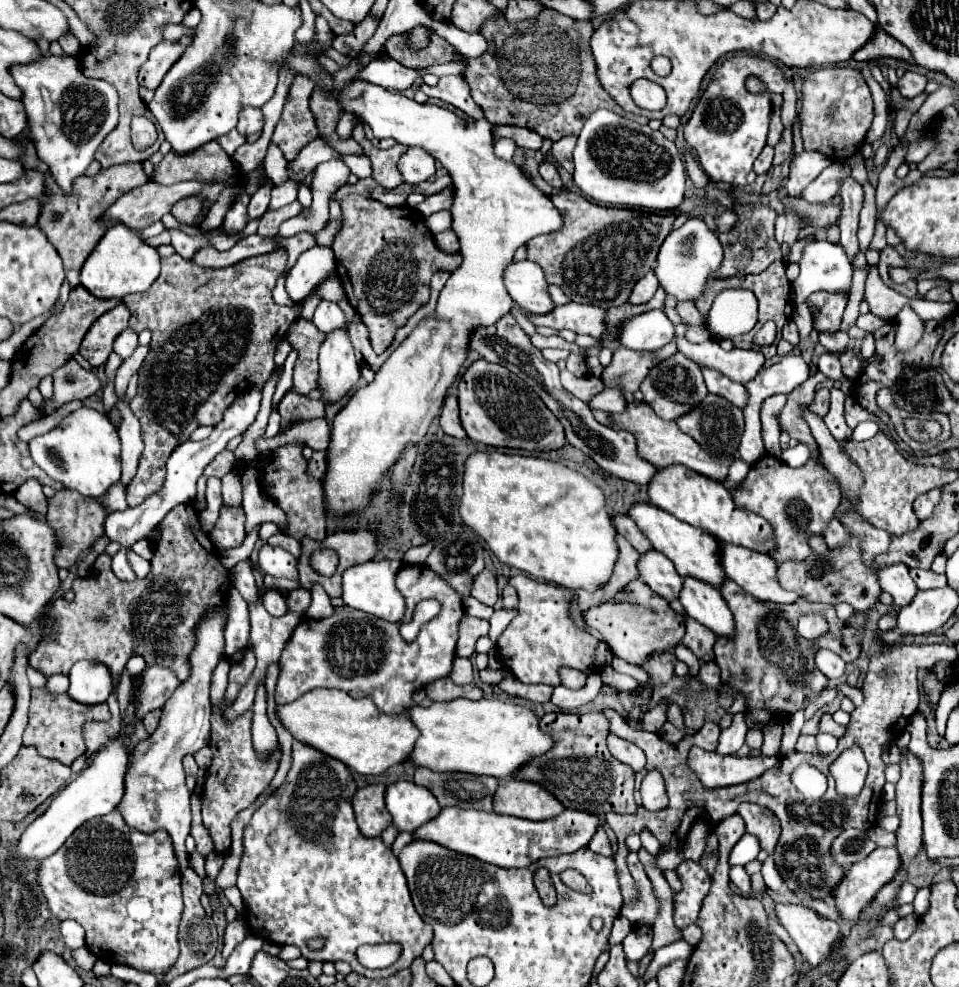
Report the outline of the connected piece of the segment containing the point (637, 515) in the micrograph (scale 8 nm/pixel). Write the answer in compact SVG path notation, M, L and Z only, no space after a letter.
M636 502L630 506L628 516L636 522L636 526L646 534L646 538L650 540L650 544L660 550L662 554L666 554L680 576L694 576L694 578L702 578L704 582L712 584L712 586L720 586L724 582L724 574L722 568L718 566L718 540L710 534L706 534L704 530L698 530L678 518L674 518L670 512L662 512L658 506L648 504L648 502Z

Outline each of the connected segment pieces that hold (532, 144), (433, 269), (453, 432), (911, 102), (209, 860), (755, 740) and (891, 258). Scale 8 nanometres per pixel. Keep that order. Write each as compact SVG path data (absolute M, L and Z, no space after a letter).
M500 126L496 128L494 132L494 138L500 138L500 136L508 136L512 138L518 146L522 148L534 148L538 150L540 144L542 144L542 136L532 132L530 128L516 128L516 126Z
M358 194L342 198L340 206L344 224L332 242L336 274L344 284L348 302L370 330L372 348L380 354L392 344L396 330L428 302L432 276L440 270L454 270L462 262L462 256L444 254L436 246L424 218L410 208L384 206Z
M448 394L442 404L440 426L446 434L450 434L454 438L466 438L466 432L460 426L460 418L458 418L458 398L454 394Z
M890 86L890 104L896 108L894 130L896 130L898 136L904 134L904 130L906 130L906 126L908 126L912 114L914 114L922 104L924 104L926 96L928 96L928 94L922 92L922 94L918 94L916 98L904 98L904 96L898 92L898 88Z
M216 852L208 854L208 856L206 856L206 876L214 880L214 878L218 876L220 868L222 868L222 862L224 862L222 854L216 854Z
M750 729L748 730L745 738L745 744L748 748L760 748L763 743L763 732L761 729Z
M886 246L882 252L880 252L880 278L886 282L886 286L892 286L890 284L890 278L888 278L888 268L890 266L906 266L906 262L902 260L902 256L892 248L892 246Z

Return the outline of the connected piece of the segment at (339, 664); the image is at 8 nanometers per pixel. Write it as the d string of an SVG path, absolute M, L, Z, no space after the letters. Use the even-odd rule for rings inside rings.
M404 564L396 574L396 588L406 600L406 614L400 622L388 622L350 606L334 608L334 614L322 620L304 618L292 632L280 656L276 704L292 702L312 688L338 688L354 698L356 694L370 696L384 714L400 714L410 708L416 690L426 688L438 678L446 678L456 656L458 618L464 614L460 598L428 566ZM424 598L442 602L442 612L422 624L414 642L406 642L400 636L400 624L412 620L416 604Z

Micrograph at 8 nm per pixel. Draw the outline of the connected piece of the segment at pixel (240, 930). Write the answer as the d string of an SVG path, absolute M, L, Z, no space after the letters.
M228 922L226 932L224 932L224 948L222 948L222 956L228 958L234 950L236 944L240 944L246 938L246 926L242 926L240 922Z

